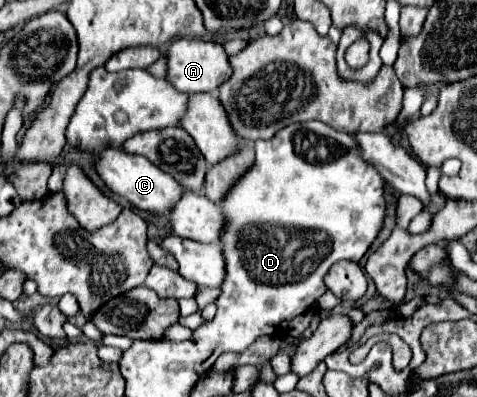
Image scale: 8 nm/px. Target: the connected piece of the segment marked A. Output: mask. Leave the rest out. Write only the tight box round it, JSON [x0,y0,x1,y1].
[167,38,231,94]

